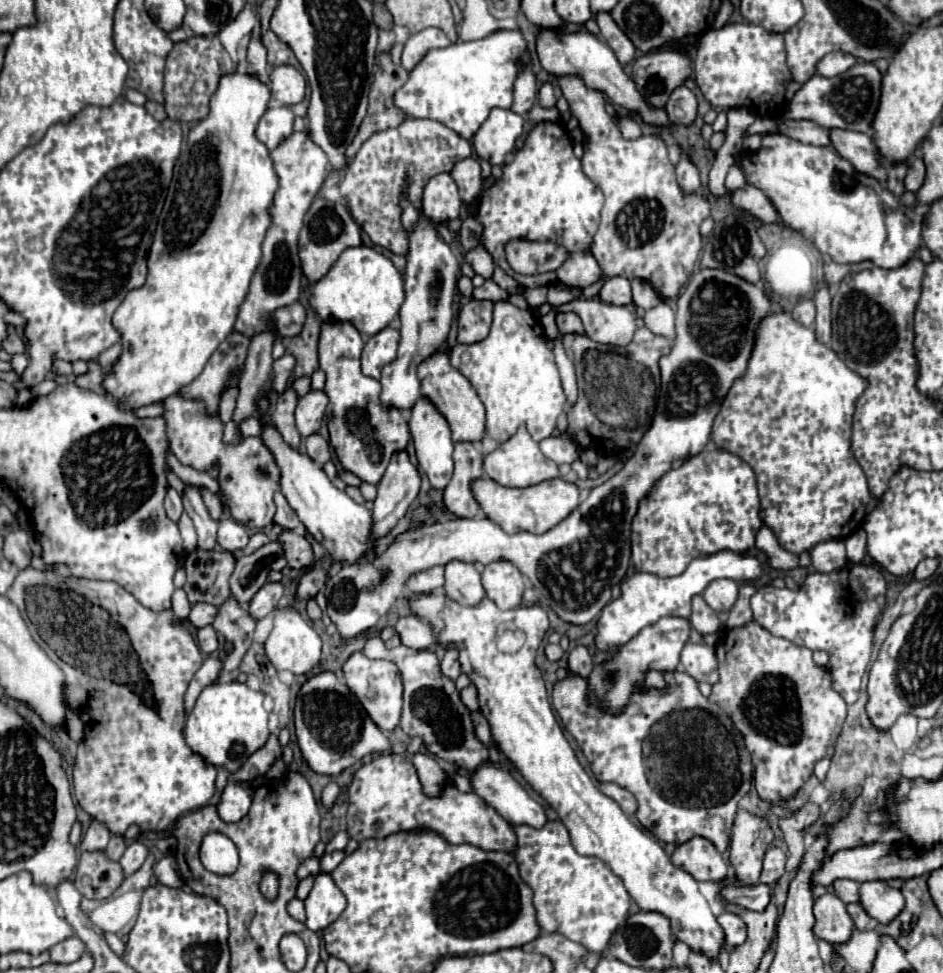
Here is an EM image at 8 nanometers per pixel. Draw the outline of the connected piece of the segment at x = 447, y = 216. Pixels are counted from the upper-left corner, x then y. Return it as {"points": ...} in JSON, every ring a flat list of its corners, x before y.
{"points":[[449,174,433,176,423,192,423,214,435,222,449,222,459,216,463,200]]}

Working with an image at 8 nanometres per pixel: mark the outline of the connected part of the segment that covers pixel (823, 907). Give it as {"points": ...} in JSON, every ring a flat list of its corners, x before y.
{"points":[[831,892,821,894,813,904,813,912,815,912,813,934,819,940,825,940,829,944,843,944,851,938,853,920,847,914,847,908,843,900,839,900,839,896]]}

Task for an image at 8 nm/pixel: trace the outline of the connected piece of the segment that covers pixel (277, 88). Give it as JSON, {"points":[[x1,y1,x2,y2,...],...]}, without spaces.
{"points":[[275,66,269,80,271,80,273,98,285,102,287,106,299,104,305,98,307,80,297,68,293,68,293,66]]}

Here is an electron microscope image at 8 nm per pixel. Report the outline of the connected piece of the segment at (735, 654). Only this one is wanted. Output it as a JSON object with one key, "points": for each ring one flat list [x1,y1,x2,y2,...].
{"points":[[757,622,723,634,717,644,717,660,721,680,713,686,709,700,721,706,743,734,747,750,751,752,759,796,769,802,787,800,813,774,813,766,827,756,827,748,835,744,847,716,847,704,831,688,831,674,827,668,819,668,813,662,813,652,809,648,773,636]]}

